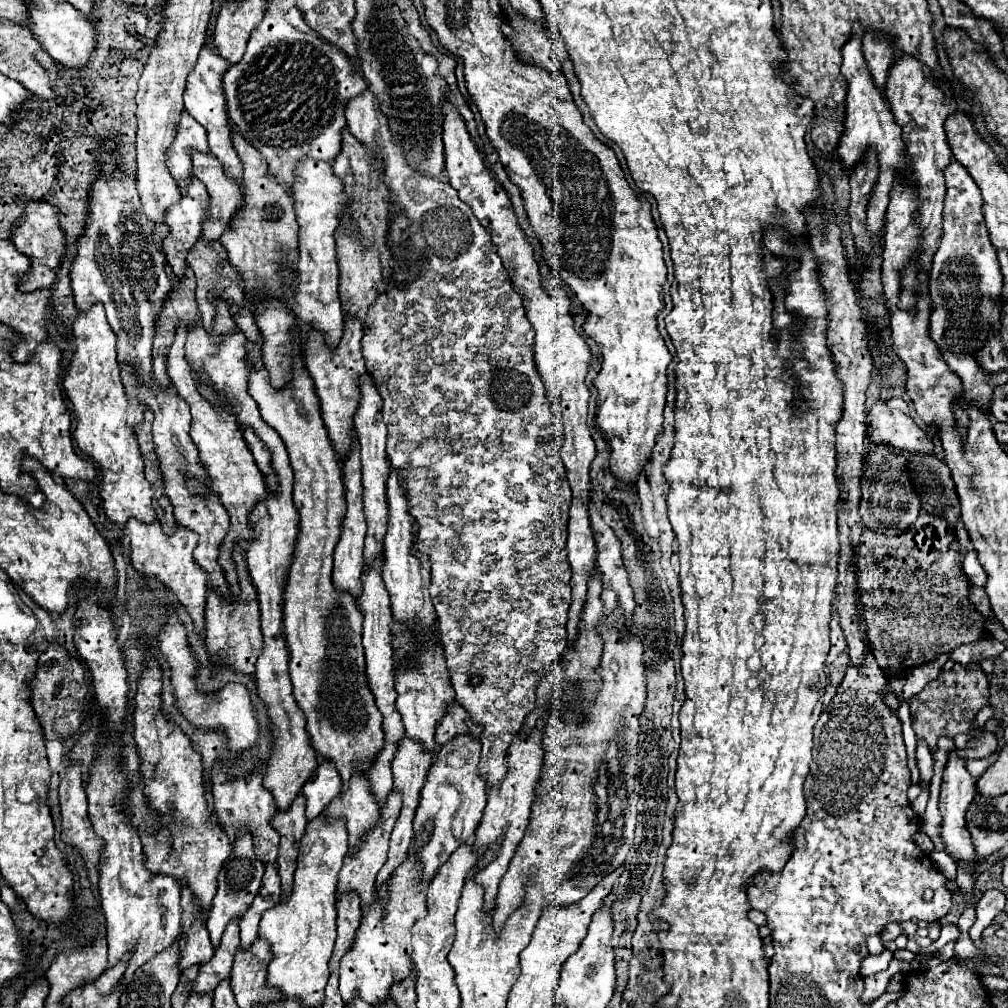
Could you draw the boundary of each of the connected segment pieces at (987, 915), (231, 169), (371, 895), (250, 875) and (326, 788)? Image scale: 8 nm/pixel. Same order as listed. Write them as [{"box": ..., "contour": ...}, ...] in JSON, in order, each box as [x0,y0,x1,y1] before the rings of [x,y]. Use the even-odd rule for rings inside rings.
[{"box":[969,890,1005,940],"contour":[[[987,890],[983,898],[977,902],[977,920],[971,926],[969,934],[973,940],[981,938],[981,932],[993,922],[993,918],[1003,912],[1005,908],[1005,894],[1001,890]]]},{"box":[183,48,243,186],"contour":[[[203,48],[193,72],[187,78],[187,90],[185,90],[183,98],[185,98],[185,110],[207,130],[211,152],[215,154],[217,160],[221,160],[225,174],[231,180],[235,180],[239,186],[243,186],[243,162],[237,156],[237,150],[233,148],[233,128],[231,128],[231,122],[227,118],[225,94],[223,94],[223,86],[221,86],[221,78],[229,70],[229,66],[231,64],[225,62],[225,58]]]},{"box":[337,790,401,908],"contour":[[[393,790],[387,798],[385,810],[381,810],[381,818],[377,822],[377,826],[369,832],[369,836],[363,838],[361,850],[357,850],[357,854],[353,856],[345,856],[343,868],[339,872],[339,886],[337,886],[337,894],[349,894],[355,892],[361,898],[361,906],[369,908],[375,902],[375,876],[377,872],[383,868],[383,864],[387,862],[387,852],[389,852],[389,836],[393,832],[393,826],[399,818],[399,810],[401,810],[401,794],[397,790]]]},{"box":[205,832,265,948],"contour":[[[243,832],[241,838],[237,838],[237,842],[233,844],[231,856],[223,864],[223,870],[219,874],[219,890],[217,890],[217,896],[213,898],[213,906],[211,906],[211,912],[209,912],[207,922],[205,922],[205,926],[209,930],[209,936],[211,936],[213,948],[219,946],[221,936],[223,936],[229,920],[241,918],[241,914],[245,914],[245,910],[249,910],[253,898],[259,892],[261,878],[263,878],[263,870],[265,870],[265,866],[257,860],[257,856],[253,852],[251,836],[247,832]]]},{"box":[303,762,341,818],"contour":[[[321,762],[309,782],[303,786],[303,796],[307,798],[307,818],[317,818],[331,800],[341,794],[341,778],[331,762]]]}]

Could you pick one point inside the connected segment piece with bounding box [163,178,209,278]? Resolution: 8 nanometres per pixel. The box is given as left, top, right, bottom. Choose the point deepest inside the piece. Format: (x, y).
(185, 220)

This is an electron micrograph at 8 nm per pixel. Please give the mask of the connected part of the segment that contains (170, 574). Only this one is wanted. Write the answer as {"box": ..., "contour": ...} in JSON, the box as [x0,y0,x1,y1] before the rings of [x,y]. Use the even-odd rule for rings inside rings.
{"box":[125,518,207,634],"contour":[[[131,518],[125,524],[125,532],[129,536],[131,562],[133,562],[135,570],[139,570],[141,574],[157,576],[157,580],[163,582],[177,596],[177,600],[189,610],[189,614],[195,622],[195,628],[199,630],[199,634],[203,634],[207,574],[205,574],[205,570],[201,570],[201,566],[197,566],[197,562],[193,562],[193,550],[197,546],[197,534],[193,534],[193,530],[187,530],[185,526],[177,524],[173,534],[167,536],[157,518],[151,524],[145,524],[145,522],[139,522],[137,518]]]}

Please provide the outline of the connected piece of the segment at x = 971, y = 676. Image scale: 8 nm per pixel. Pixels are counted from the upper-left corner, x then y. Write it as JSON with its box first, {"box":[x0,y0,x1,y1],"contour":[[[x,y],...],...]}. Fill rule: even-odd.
{"box":[909,664,989,750],"contour":[[[955,664],[951,670],[941,670],[935,680],[931,680],[919,694],[909,700],[913,714],[913,730],[919,740],[925,740],[929,750],[937,750],[937,740],[947,736],[955,738],[957,734],[967,734],[973,728],[977,712],[989,702],[989,680],[979,664],[961,666]],[[925,694],[925,700],[919,696]]]}

